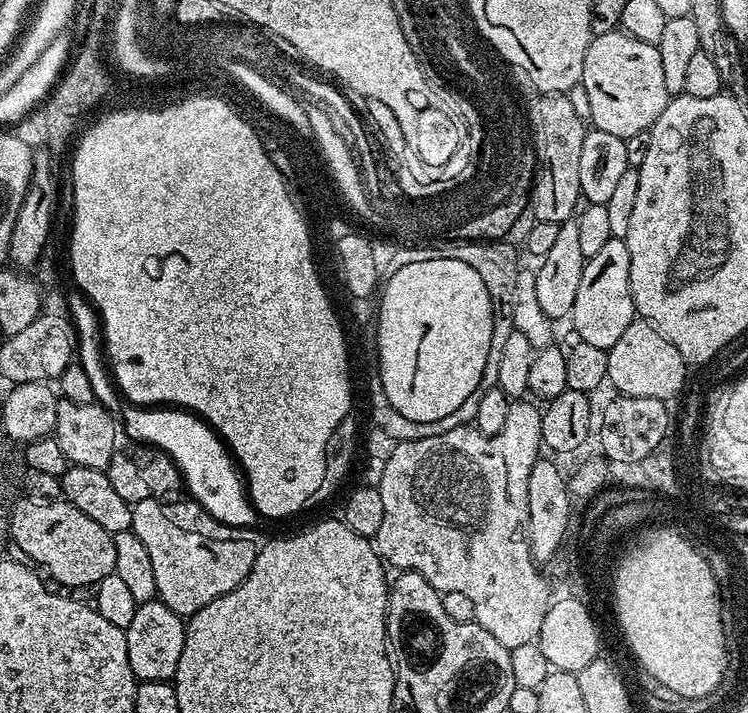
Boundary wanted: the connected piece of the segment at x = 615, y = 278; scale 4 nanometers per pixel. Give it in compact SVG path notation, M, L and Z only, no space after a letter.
M614 238L606 242L594 258L584 261L582 282L578 282L570 323L576 327L580 340L590 342L590 346L609 349L618 342L618 338L622 338L626 326L630 326L637 316L630 290L630 250L623 238Z

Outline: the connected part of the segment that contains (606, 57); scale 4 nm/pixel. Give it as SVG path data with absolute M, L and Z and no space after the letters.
M623 30L601 32L601 36L593 35L586 62L582 62L580 84L588 99L586 116L592 128L627 138L651 129L662 110L666 110L670 97L662 75L662 54L658 54L655 44L638 42L638 38Z

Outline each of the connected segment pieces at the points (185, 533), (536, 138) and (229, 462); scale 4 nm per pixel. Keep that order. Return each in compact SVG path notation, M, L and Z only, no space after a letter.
M156 498L133 504L130 531L138 534L150 554L158 599L170 606L174 614L187 618L202 610L202 606L214 602L214 598L234 591L246 578L246 574L250 574L258 548L248 540L219 540L216 536L191 532L175 524L164 510L165 505Z
M544 94L539 99L532 110L530 108L530 131L536 153L536 174L530 193L530 212L533 212L536 220L561 225L565 220L573 219L582 200L578 186L578 157L582 154L586 120L581 109L579 112L568 101L567 95Z
M92 310L85 314L84 320L93 324L89 326L84 341L81 344L79 341L79 363L83 364L90 378L90 386L94 386L96 400L109 410L115 409L123 431L132 428L132 440L137 436L160 440L159 451L171 457L179 469L186 492L188 486L189 494L214 519L236 528L261 521L272 522L272 512L264 512L264 508L256 504L248 464L240 460L240 452L236 452L236 444L224 436L224 428L220 428L208 412L200 412L200 408L192 408L192 404L184 404L184 400L136 400L136 396L128 396L128 388L120 384L120 372L116 372L116 356L112 356L112 340L108 340L108 320L98 320L97 313Z

